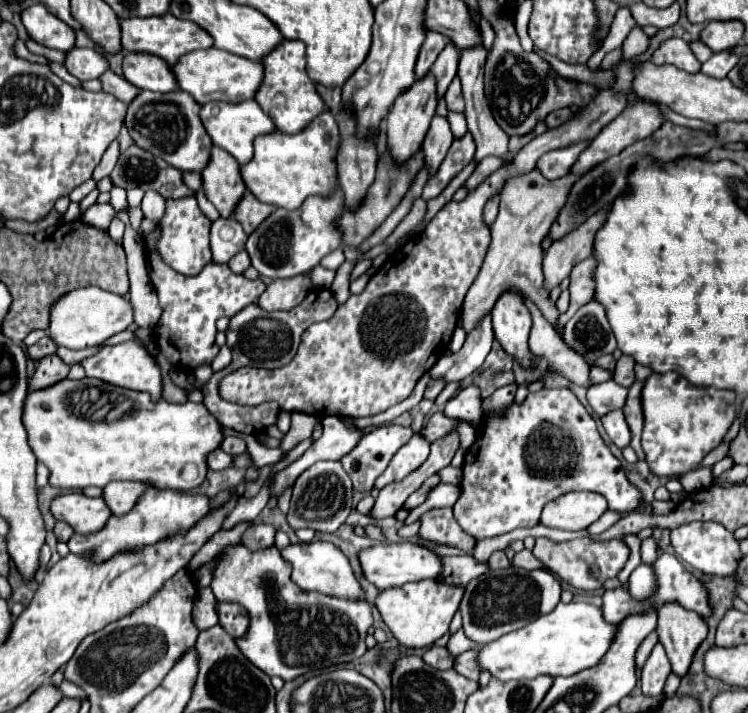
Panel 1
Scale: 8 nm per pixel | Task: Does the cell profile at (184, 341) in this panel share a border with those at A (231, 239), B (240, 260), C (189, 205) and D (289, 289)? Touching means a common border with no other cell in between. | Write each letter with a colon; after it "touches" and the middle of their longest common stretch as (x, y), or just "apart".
A: touches (219, 262)
B: touches (232, 270)
C: touches (169, 264)
D: touches (261, 293)

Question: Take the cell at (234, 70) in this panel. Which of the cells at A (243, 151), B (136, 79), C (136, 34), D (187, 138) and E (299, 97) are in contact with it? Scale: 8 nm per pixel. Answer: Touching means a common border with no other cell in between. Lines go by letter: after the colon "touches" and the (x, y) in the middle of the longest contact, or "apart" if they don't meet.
A: touches (227, 101)
B: touches (175, 77)
C: touches (190, 52)
D: touches (191, 96)
E: touches (262, 79)

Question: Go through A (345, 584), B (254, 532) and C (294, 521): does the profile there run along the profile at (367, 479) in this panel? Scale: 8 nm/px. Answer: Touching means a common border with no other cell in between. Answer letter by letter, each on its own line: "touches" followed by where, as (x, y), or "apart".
A: apart
B: apart
C: touches (347, 474)

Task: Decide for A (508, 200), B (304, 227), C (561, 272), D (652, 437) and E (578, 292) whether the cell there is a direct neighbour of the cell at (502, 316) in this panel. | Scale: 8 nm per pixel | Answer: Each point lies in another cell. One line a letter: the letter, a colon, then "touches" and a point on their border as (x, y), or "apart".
A: touches (504, 293)
B: apart
C: apart
D: apart
E: apart

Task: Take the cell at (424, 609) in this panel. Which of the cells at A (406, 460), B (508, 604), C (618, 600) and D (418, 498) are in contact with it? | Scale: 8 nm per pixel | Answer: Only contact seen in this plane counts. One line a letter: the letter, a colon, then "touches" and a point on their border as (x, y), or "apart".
A: apart
B: touches (461, 597)
C: apart
D: apart

